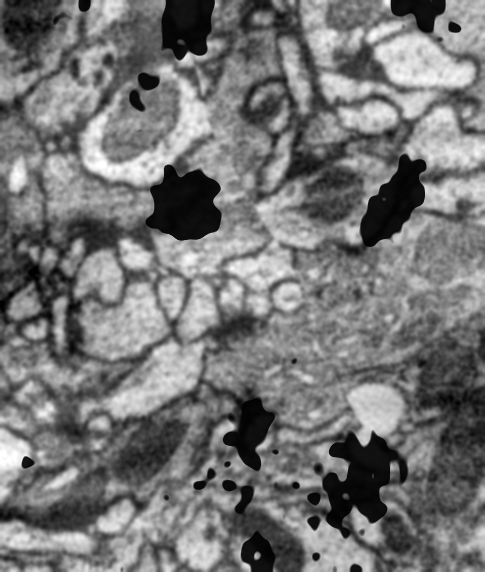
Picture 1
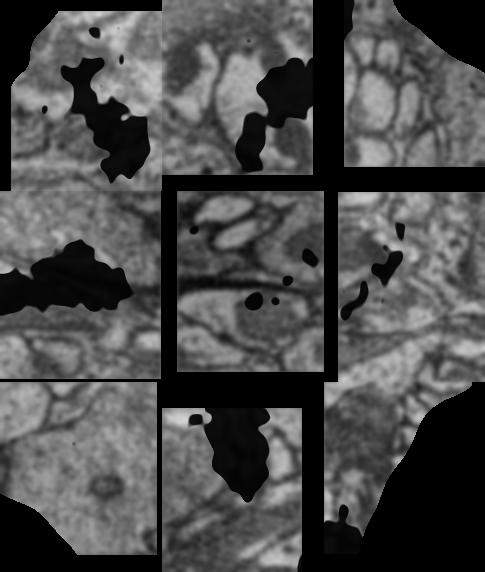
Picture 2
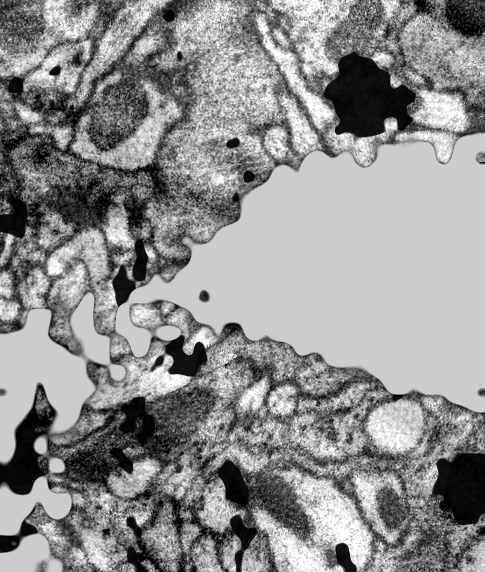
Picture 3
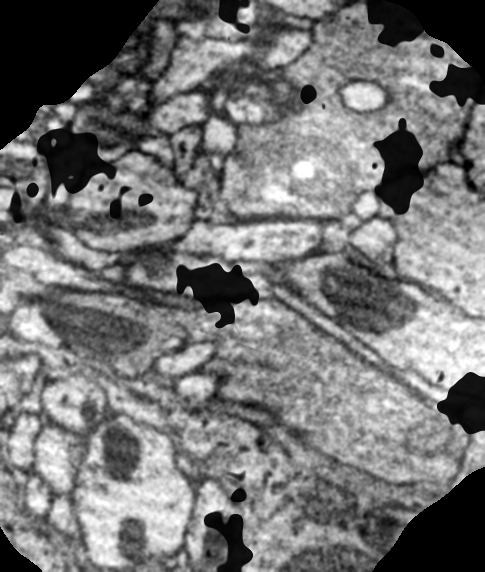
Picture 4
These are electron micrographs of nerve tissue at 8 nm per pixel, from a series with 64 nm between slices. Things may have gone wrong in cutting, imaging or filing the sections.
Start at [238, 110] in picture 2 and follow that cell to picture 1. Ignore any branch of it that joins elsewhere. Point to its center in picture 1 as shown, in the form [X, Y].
[306, 566]

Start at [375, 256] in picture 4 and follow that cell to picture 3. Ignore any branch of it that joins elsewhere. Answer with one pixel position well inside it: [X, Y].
[307, 146]

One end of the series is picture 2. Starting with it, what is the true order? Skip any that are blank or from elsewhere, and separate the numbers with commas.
2, 4, 3, 1

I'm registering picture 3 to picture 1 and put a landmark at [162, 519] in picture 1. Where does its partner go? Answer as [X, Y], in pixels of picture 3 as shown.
[188, 485]

